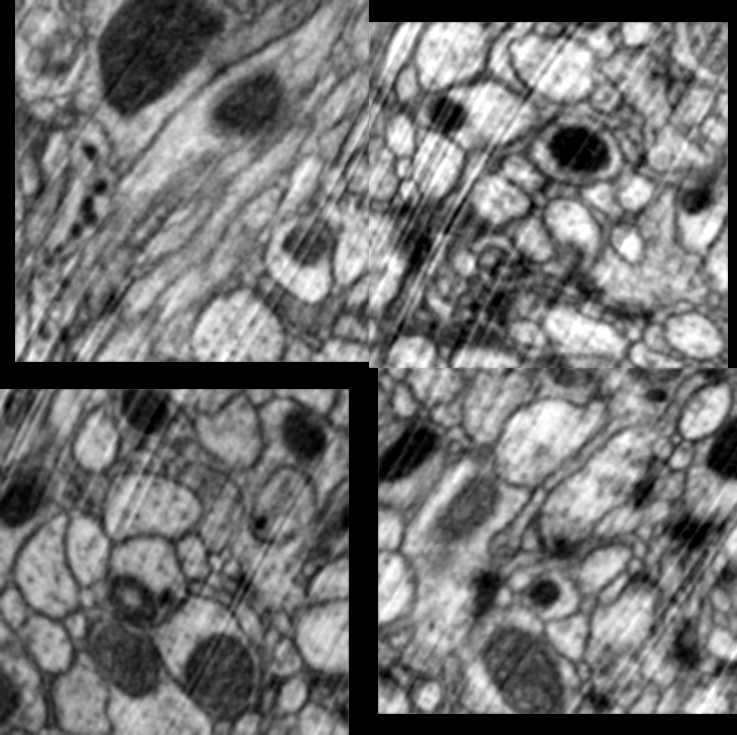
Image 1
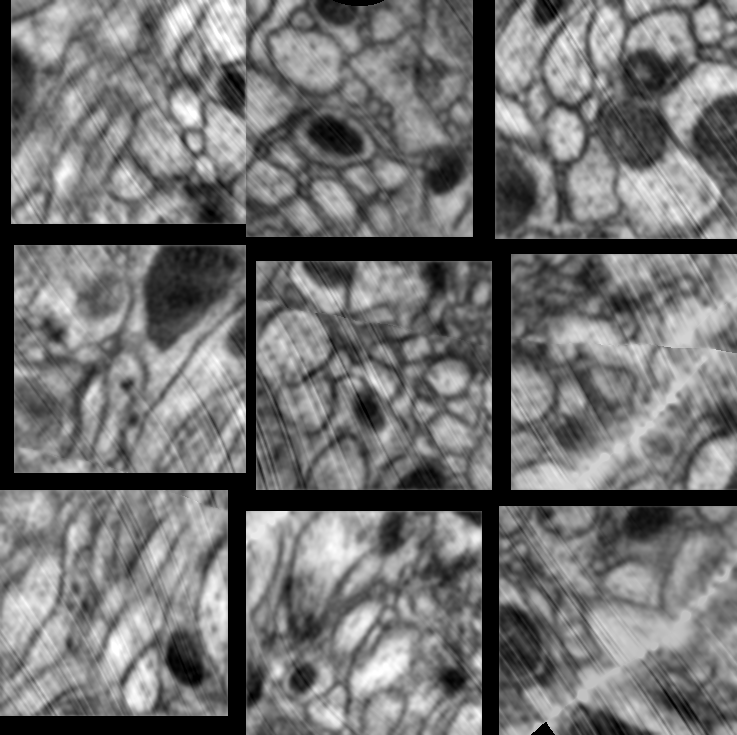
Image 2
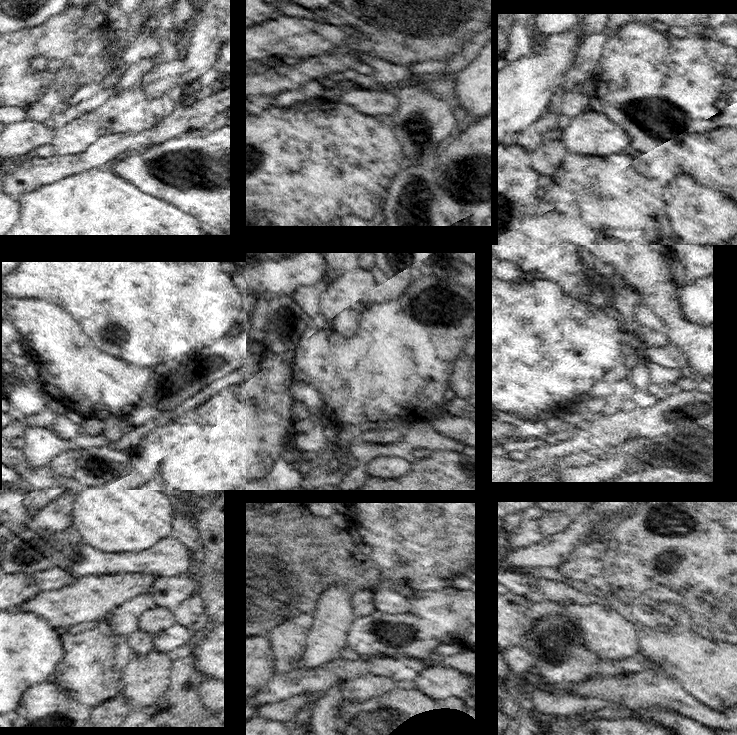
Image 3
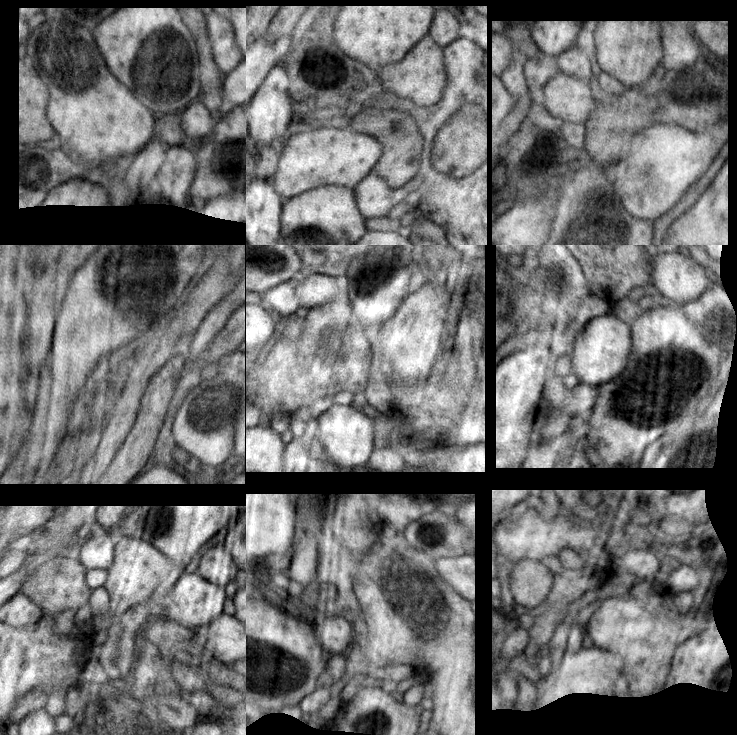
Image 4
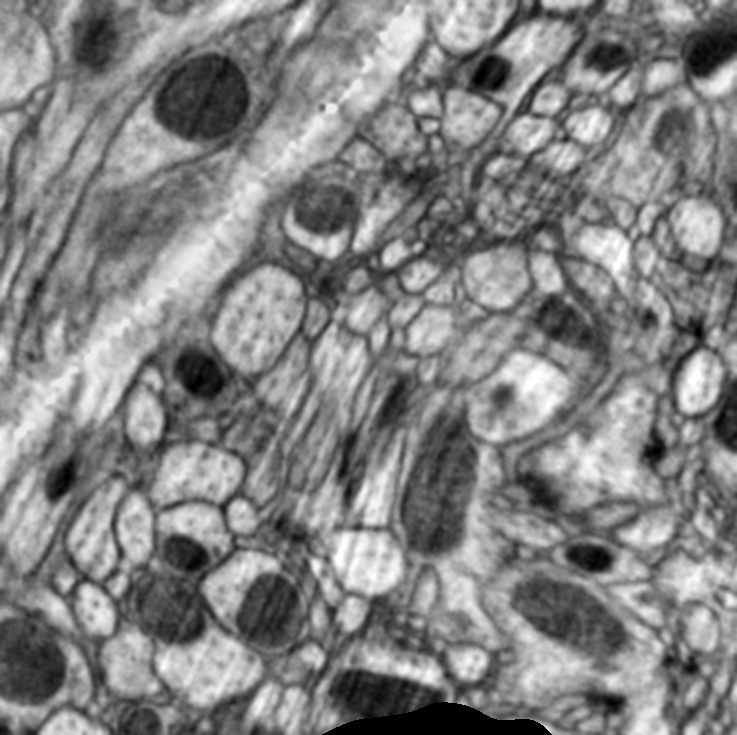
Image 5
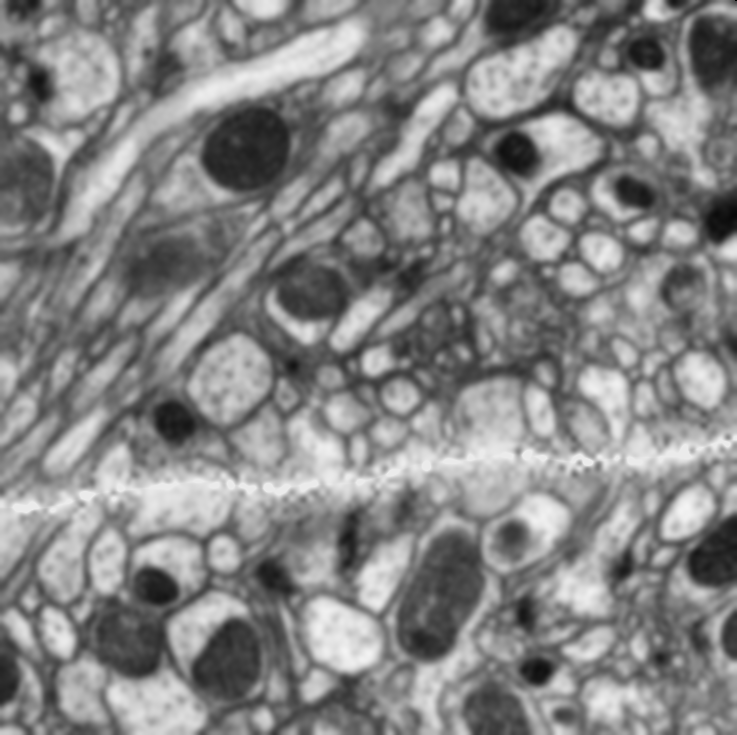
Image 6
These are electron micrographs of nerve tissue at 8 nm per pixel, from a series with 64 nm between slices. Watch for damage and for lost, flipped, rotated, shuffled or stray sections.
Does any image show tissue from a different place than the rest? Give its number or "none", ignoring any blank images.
3

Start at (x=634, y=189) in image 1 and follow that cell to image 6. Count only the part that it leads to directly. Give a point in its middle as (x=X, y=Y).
(x=680, y=237)

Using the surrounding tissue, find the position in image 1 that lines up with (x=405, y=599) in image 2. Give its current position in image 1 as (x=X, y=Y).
(x=654, y=555)

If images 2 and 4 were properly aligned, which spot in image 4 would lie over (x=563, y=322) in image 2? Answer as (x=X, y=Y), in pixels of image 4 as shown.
(x=239, y=719)

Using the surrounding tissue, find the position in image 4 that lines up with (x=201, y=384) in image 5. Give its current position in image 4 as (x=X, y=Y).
(x=324, y=78)

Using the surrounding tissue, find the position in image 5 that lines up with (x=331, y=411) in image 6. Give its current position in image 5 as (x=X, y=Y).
(x=356, y=314)

